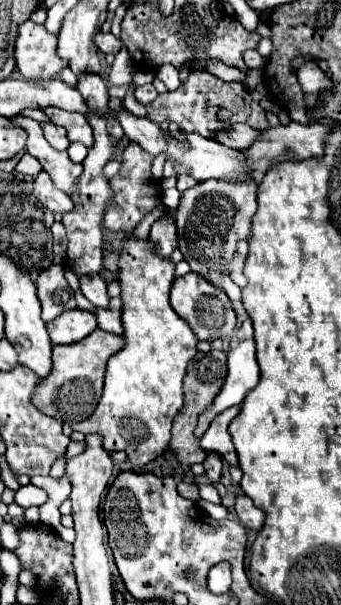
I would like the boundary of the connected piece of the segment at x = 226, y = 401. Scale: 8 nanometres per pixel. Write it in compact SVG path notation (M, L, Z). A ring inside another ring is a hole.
M247 319L233 335L229 349L229 373L225 377L223 389L217 393L215 401L199 415L199 425L195 429L195 437L201 439L217 413L241 405L245 393L259 383L259 365L255 359L255 341L253 341L253 325Z

